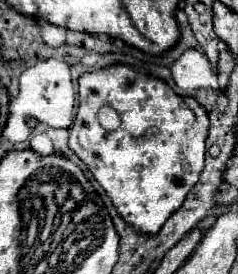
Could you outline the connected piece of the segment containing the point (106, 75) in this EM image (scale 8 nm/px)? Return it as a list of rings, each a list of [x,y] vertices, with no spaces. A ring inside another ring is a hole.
[[[121,63],[85,73],[79,77],[79,109],[69,129],[69,147],[105,189],[117,213],[147,235],[155,235],[163,227],[169,215],[181,207],[193,183],[197,183],[205,161],[205,137],[209,129],[207,113],[195,97],[181,97],[167,83],[161,83],[165,81],[157,77],[139,77],[131,65]],[[103,105],[111,105],[121,117],[121,125],[115,131],[103,129],[95,119],[95,113]]]

